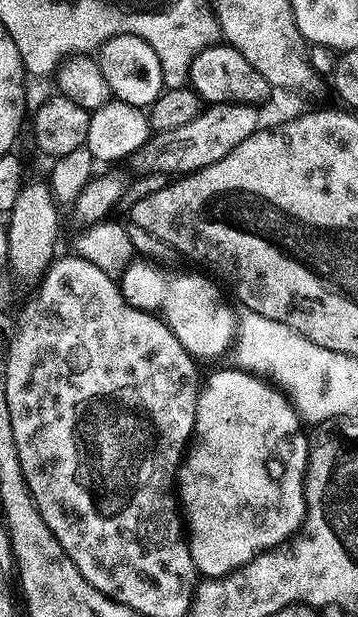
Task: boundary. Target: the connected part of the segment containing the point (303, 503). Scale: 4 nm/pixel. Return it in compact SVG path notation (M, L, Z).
M238 368L232 370L219 370L216 374L206 375L202 383L199 399L197 400L197 416L195 417L195 432L179 464L177 475L177 498L181 503L181 514L185 519L185 530L189 535L189 545L193 564L204 579L224 578L235 570L252 562L259 554L273 550L276 546L283 545L303 525L303 518L307 515L307 459L309 457L309 441L303 435L305 429L295 403L278 385L264 380L260 375Z

